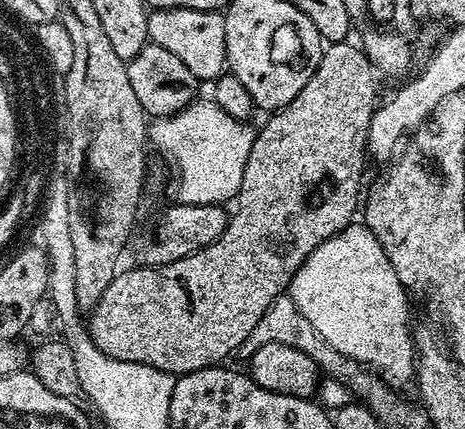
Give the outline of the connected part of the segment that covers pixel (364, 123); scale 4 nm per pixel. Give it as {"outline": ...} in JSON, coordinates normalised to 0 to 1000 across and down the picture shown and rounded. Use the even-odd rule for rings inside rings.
{"outline":[[[766,100],[708,103],[690,124],[690,142],[677,172],[669,172],[669,182],[660,182],[660,200],[652,200],[652,210],[643,210],[643,219],[634,219],[634,228],[626,228],[626,238],[617,238],[617,247],[598,252],[594,261],[585,263],[576,273],[578,282],[561,301],[557,296],[551,301],[540,359],[531,359],[531,387],[523,396],[523,424],[505,459],[510,487],[499,487],[492,522],[480,536],[480,545],[469,559],[454,564],[454,573],[437,573],[437,583],[428,583],[402,601],[385,601],[385,611],[344,615],[340,625],[284,620],[286,625],[273,627],[271,634],[269,627],[254,632],[252,646],[239,657],[239,667],[230,667],[230,676],[222,676],[222,695],[213,695],[213,704],[187,737],[187,746],[191,746],[187,772],[191,786],[200,790],[202,807],[222,816],[222,825],[230,825],[239,834],[256,834],[265,844],[299,844],[316,853],[333,853],[342,862],[368,869],[374,881],[490,841],[484,837],[525,793],[533,795],[542,786],[548,760],[557,760],[557,741],[566,741],[566,732],[574,732],[583,704],[591,704],[602,690],[615,688],[630,643],[652,620],[662,597],[714,550],[729,545],[740,531],[761,520],[766,503],[759,501],[766,494],[770,501],[772,469],[781,457],[776,417],[785,410],[794,296],[798,294],[802,254],[815,240],[809,182],[813,184],[802,149]]]}

